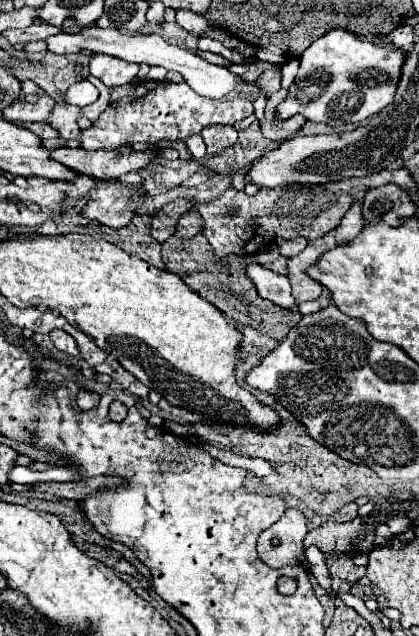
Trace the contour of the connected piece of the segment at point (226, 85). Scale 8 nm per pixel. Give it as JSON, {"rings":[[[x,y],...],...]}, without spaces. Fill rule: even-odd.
{"rings":[[[89,27],[83,29],[79,33],[57,33],[47,37],[47,49],[59,55],[69,55],[69,53],[79,53],[81,49],[89,49],[93,53],[105,53],[105,55],[113,55],[125,61],[133,61],[133,63],[147,63],[147,65],[161,65],[165,69],[173,69],[179,71],[183,75],[183,79],[195,89],[195,93],[205,95],[209,99],[225,99],[227,95],[243,95],[249,101],[255,101],[257,97],[269,97],[259,83],[251,83],[241,79],[237,73],[233,73],[227,67],[221,65],[213,65],[205,59],[201,59],[197,53],[185,49],[185,47],[177,47],[167,43],[161,35],[121,35],[117,29],[99,29],[99,27]]]}

